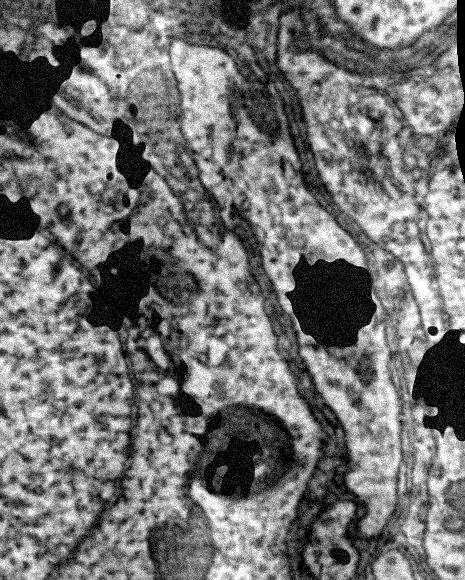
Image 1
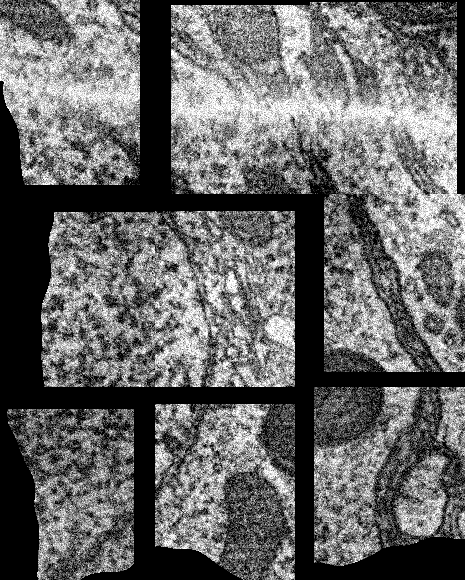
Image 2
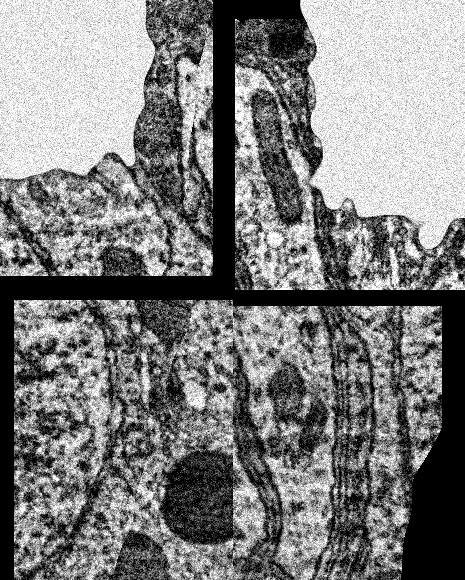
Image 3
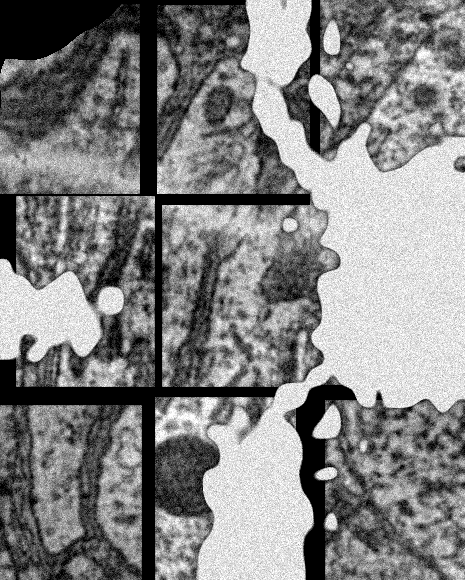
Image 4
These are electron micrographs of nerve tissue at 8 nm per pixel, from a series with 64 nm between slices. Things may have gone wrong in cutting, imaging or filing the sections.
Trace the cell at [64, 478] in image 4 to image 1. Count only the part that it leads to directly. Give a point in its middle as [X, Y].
[245, 129]

